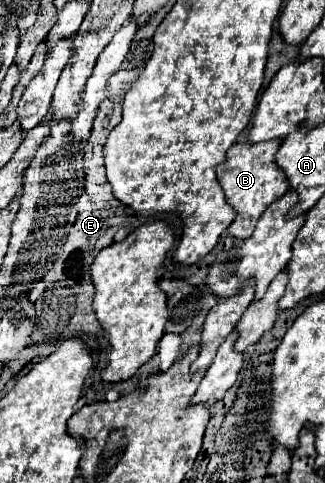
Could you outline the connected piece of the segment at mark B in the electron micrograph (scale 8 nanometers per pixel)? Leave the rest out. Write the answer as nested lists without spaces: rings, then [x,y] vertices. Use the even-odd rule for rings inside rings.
[[[270,139],[264,143],[234,143],[228,149],[228,159],[218,167],[218,181],[226,193],[228,203],[236,209],[236,219],[228,227],[228,233],[236,239],[246,239],[254,233],[256,221],[264,213],[264,209],[274,203],[280,195],[288,191],[288,179],[282,173],[282,167],[274,161],[276,151],[280,149],[280,139]]]

